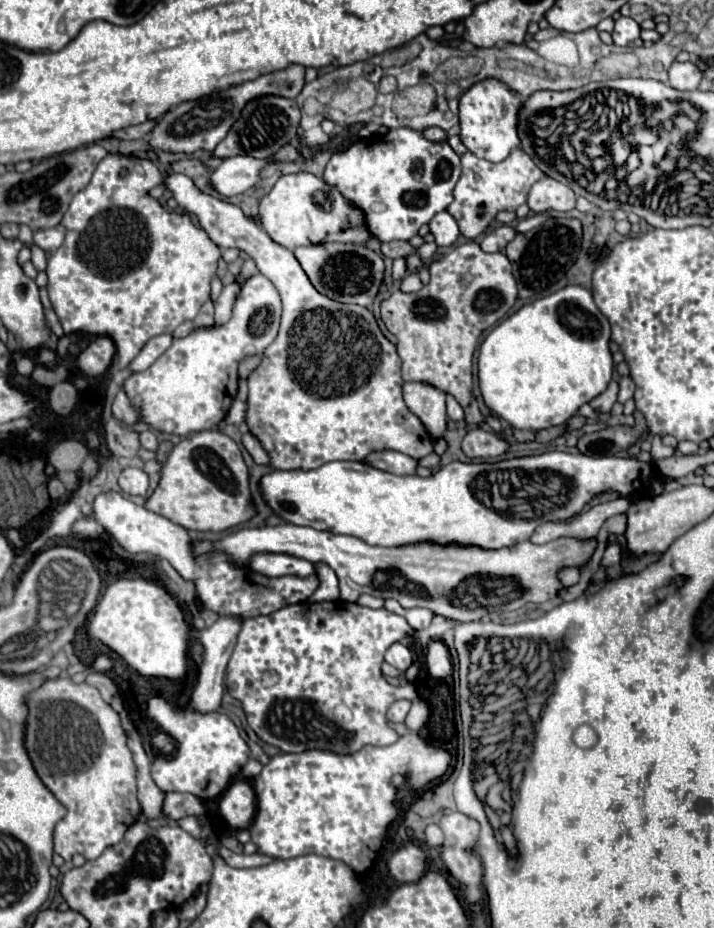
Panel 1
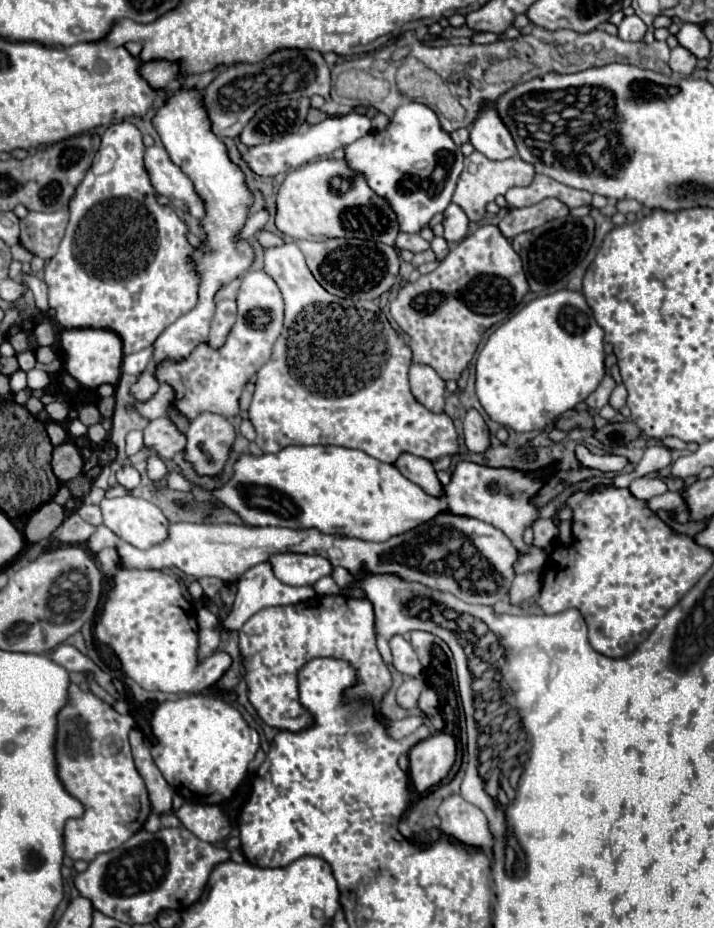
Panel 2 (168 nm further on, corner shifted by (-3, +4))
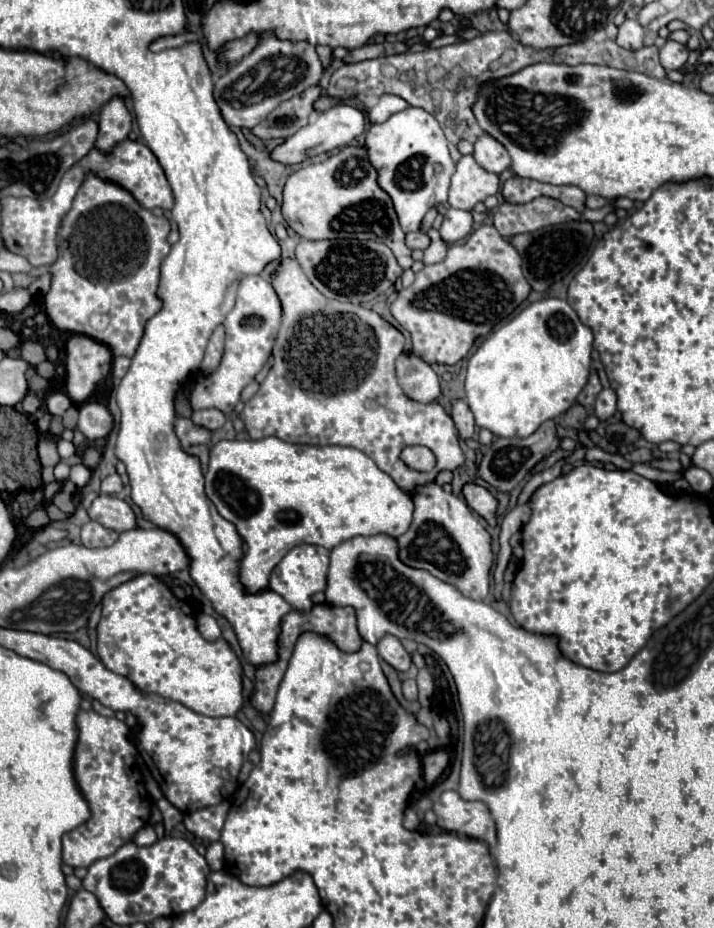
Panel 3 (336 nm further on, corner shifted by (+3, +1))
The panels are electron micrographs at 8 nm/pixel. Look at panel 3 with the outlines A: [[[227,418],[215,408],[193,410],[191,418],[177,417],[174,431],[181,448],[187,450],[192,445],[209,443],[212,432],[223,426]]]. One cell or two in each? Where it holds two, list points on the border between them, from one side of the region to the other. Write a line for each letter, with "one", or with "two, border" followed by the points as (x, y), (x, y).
A: two, border (190, 418), (194, 424), (212, 431)

